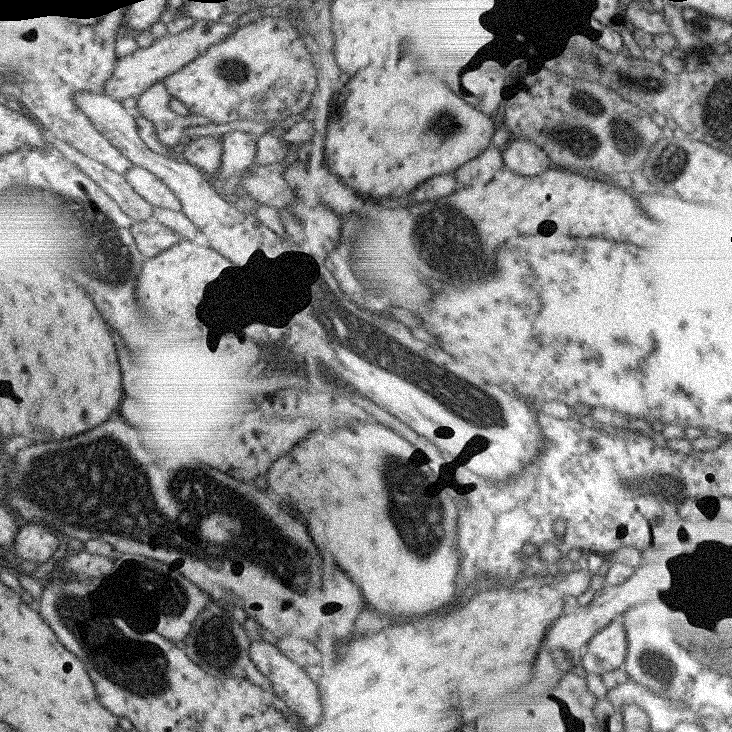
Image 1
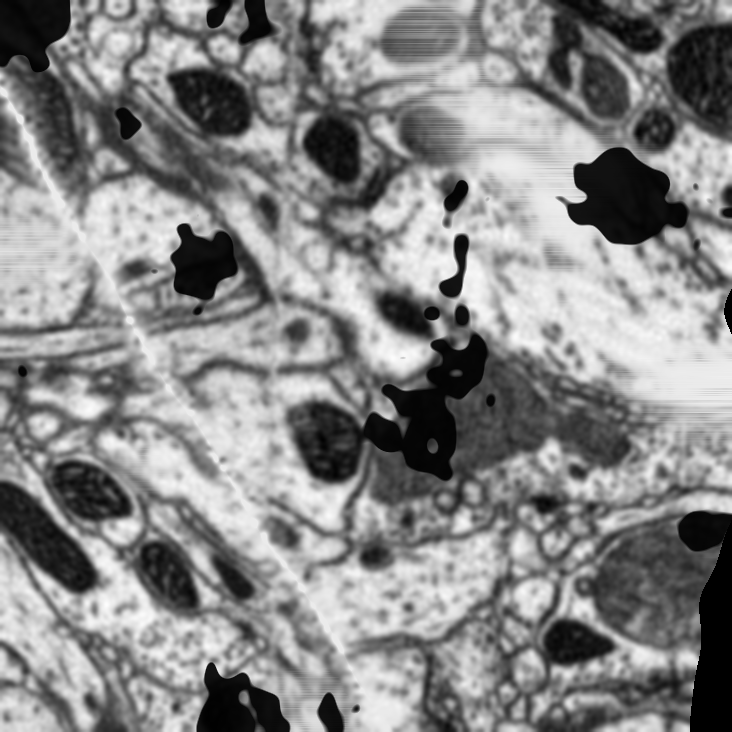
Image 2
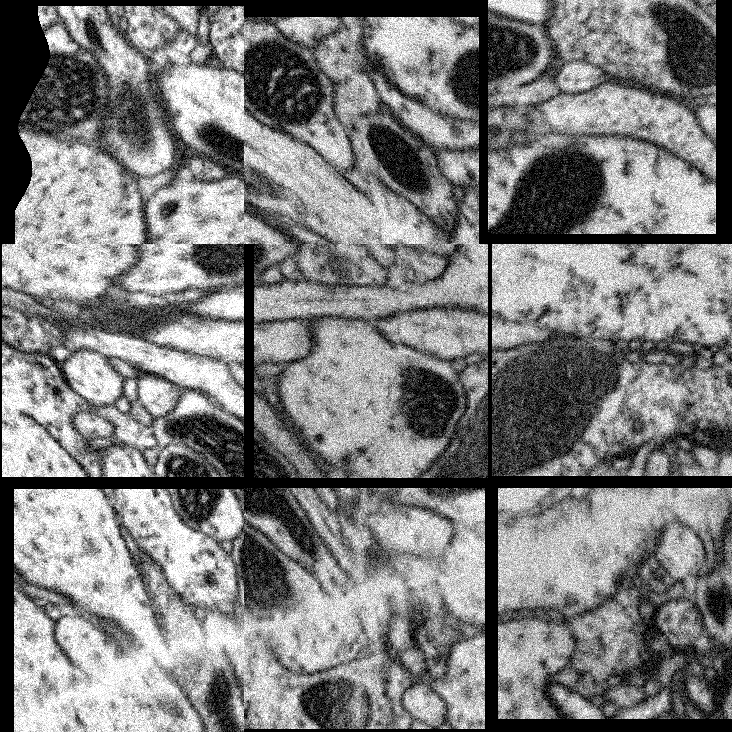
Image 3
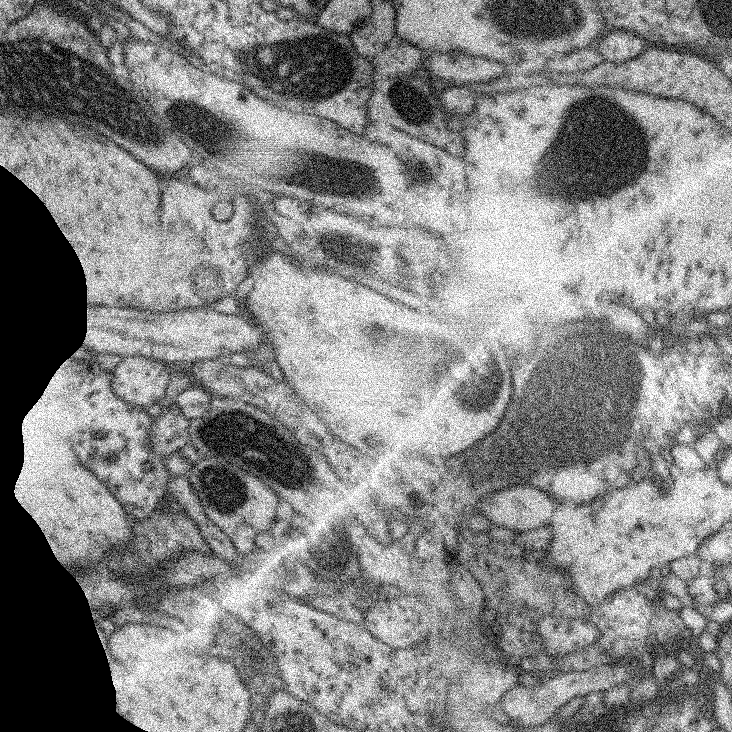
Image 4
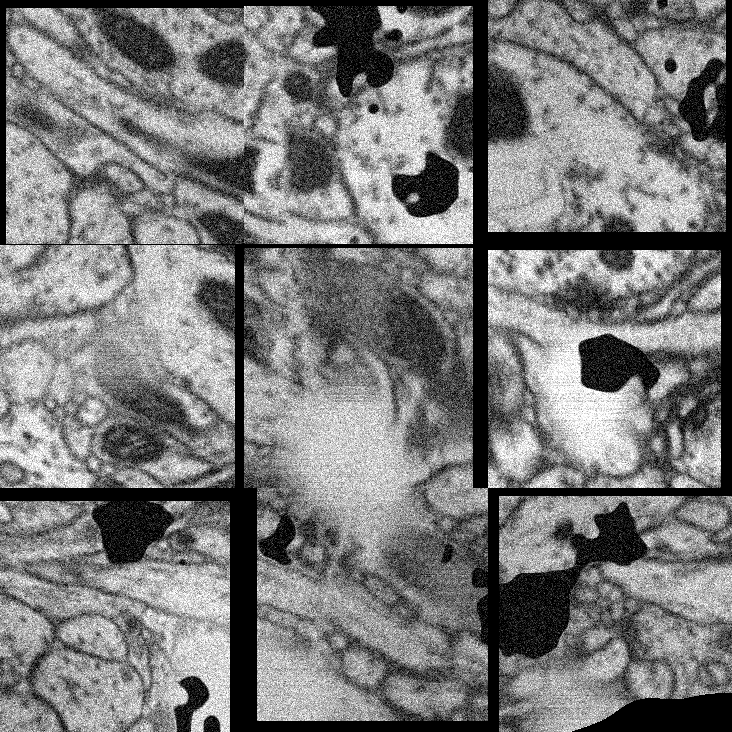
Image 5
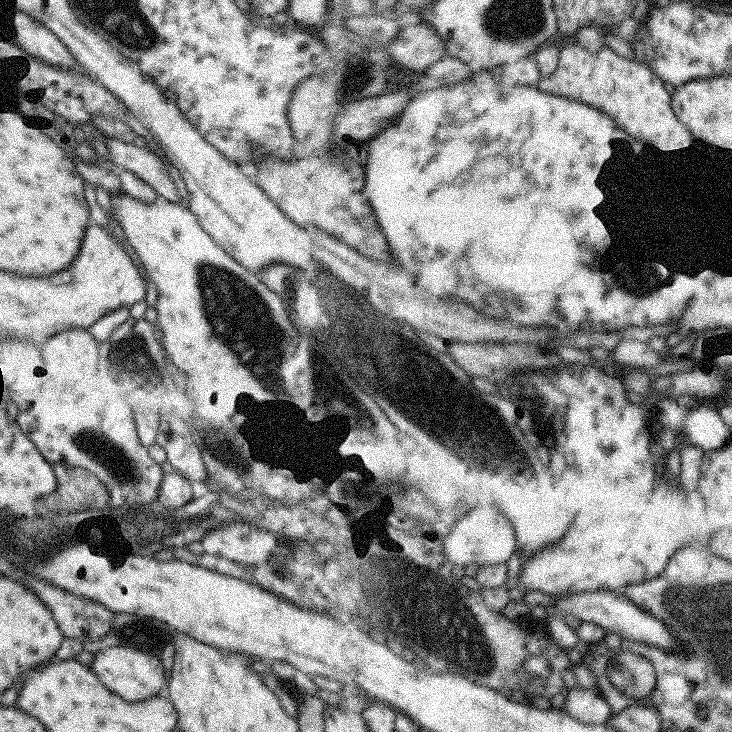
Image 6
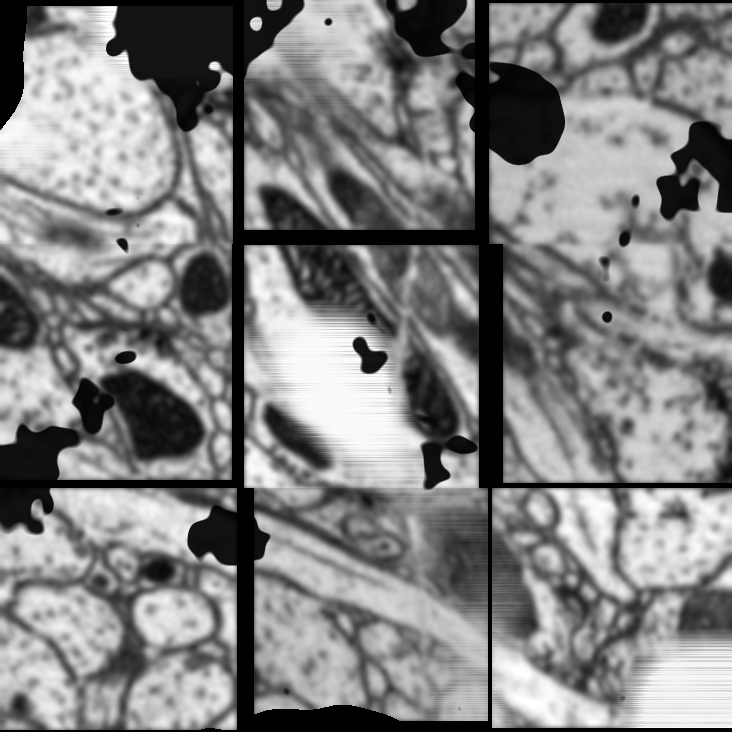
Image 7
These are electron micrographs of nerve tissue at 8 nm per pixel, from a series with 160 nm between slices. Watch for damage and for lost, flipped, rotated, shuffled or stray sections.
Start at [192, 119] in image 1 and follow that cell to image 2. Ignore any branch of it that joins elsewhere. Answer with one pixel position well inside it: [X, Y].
[111, 41]

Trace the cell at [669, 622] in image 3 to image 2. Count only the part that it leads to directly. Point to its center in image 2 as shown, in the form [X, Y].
[530, 670]

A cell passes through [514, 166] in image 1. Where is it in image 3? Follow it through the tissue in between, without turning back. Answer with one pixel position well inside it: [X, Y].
[576, 78]

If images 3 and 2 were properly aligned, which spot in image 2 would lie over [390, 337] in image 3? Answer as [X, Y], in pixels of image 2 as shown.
[264, 351]

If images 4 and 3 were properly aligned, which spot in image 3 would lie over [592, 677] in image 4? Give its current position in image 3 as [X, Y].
[550, 695]

